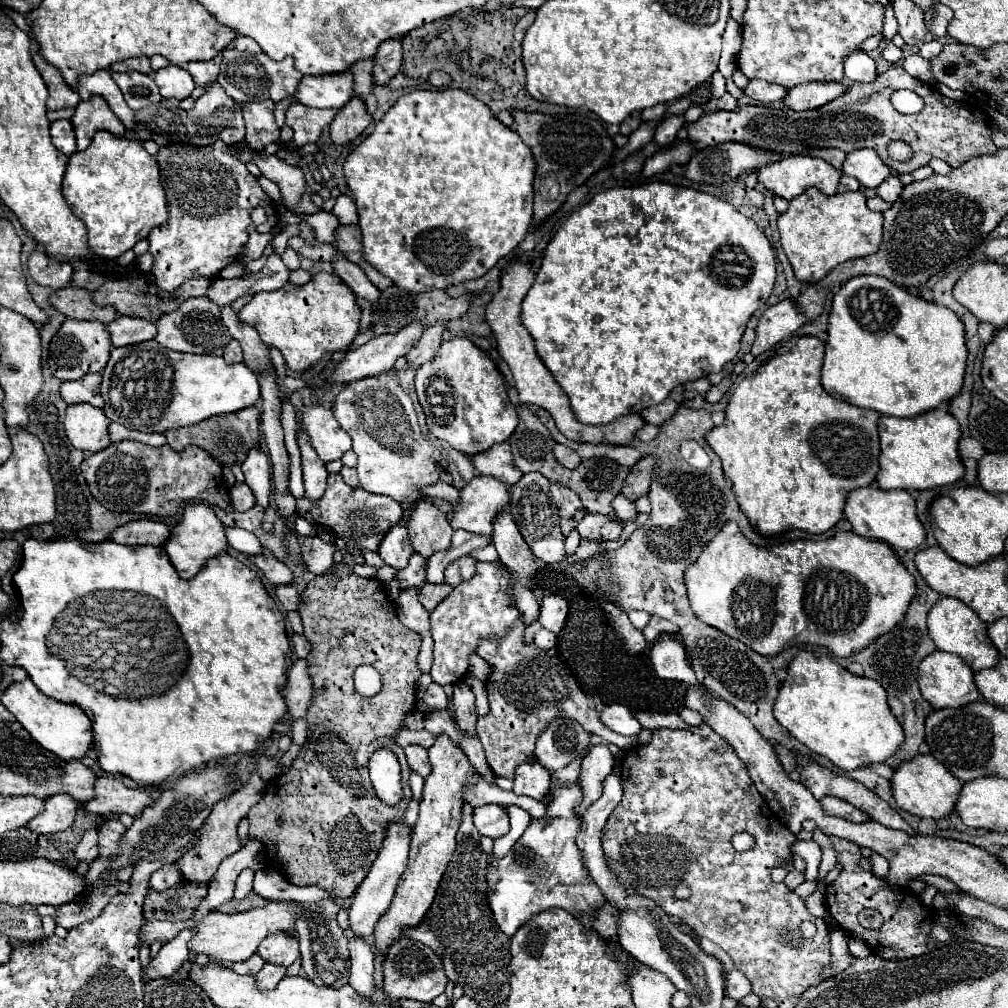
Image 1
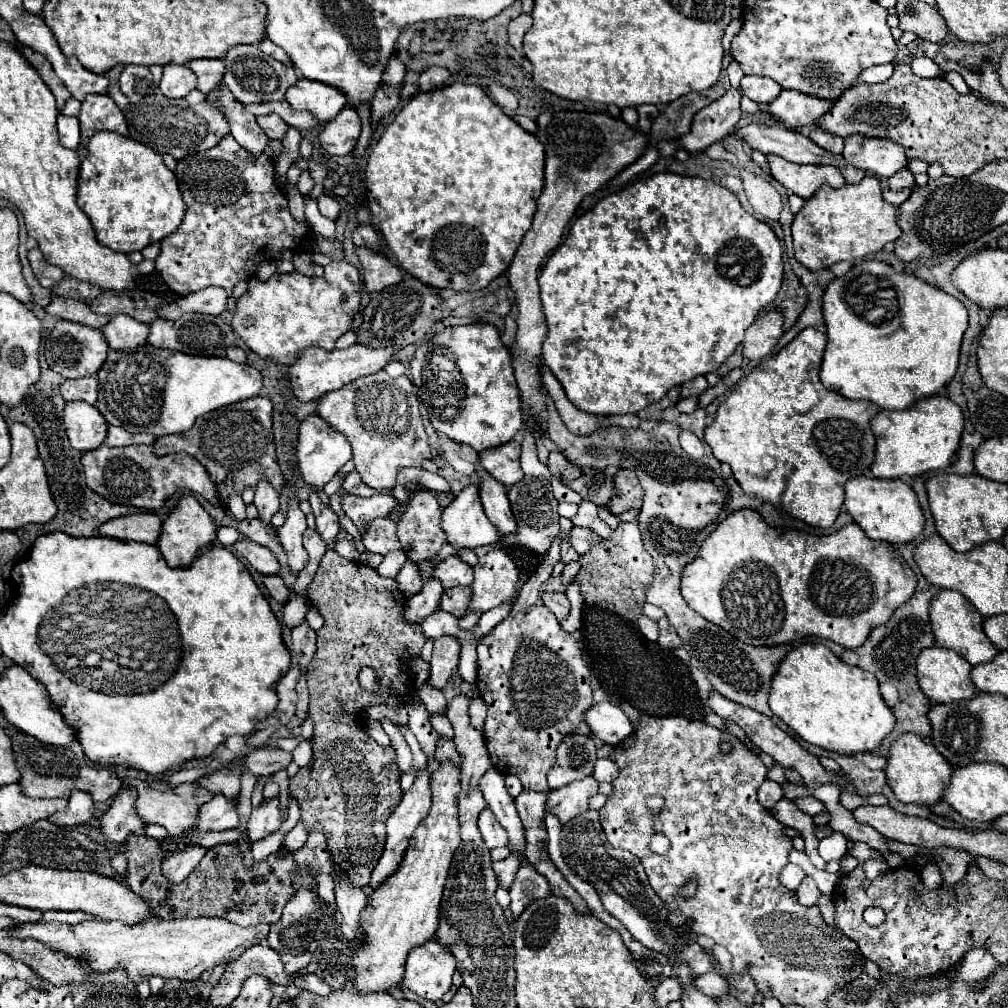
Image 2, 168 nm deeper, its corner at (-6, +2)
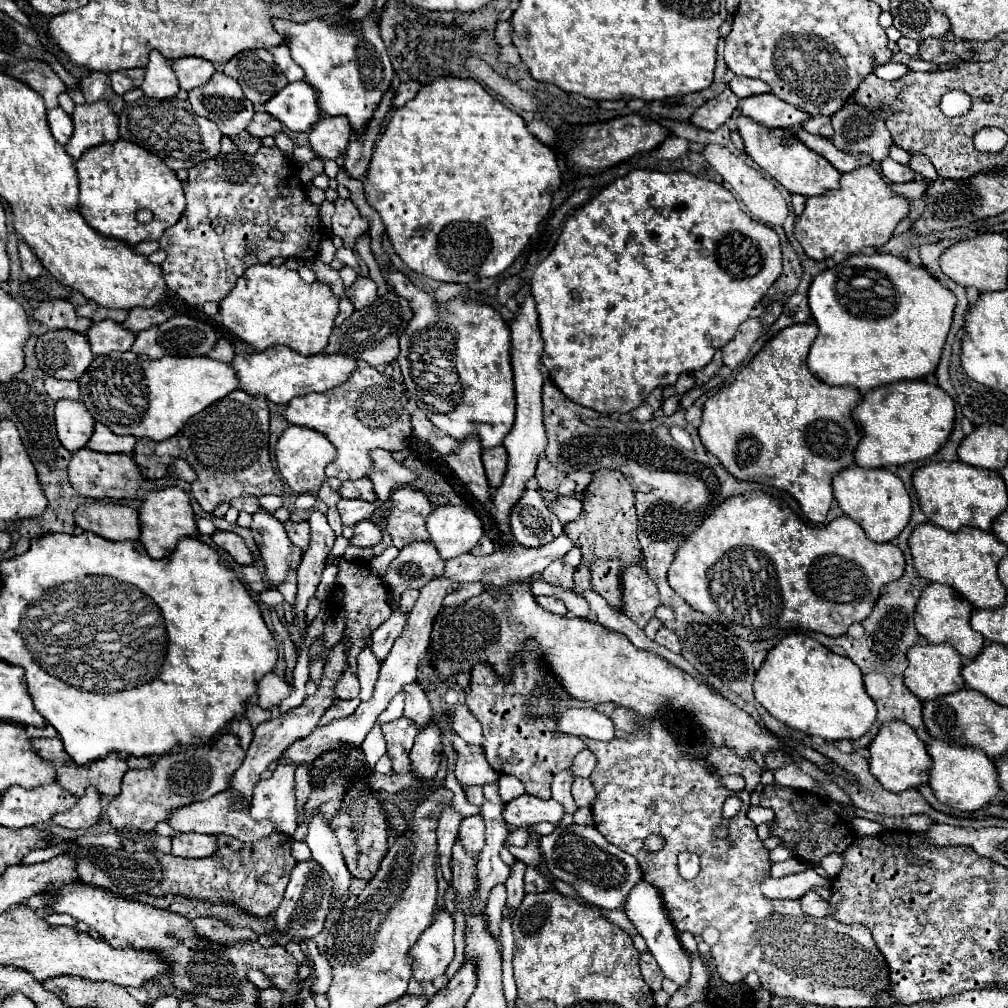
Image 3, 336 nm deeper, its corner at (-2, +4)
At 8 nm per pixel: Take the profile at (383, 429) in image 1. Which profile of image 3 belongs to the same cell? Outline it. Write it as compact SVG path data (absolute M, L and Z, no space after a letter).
M360 366L344 384L330 388L328 392L308 394L292 400L284 412L290 424L316 428L322 432L338 450L338 456L328 464L326 474L340 480L360 480L370 476L374 470L370 452L384 448L388 452L406 450L412 438L410 412L406 410L408 398L404 386L372 366Z

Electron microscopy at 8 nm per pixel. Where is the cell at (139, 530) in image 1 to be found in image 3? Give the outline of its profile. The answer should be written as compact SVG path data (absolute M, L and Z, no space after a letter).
M84 504L74 512L74 518L82 530L94 532L108 540L140 538L140 514L130 506Z

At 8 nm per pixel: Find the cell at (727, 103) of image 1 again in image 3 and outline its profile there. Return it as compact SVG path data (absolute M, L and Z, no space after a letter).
M726 86L722 94L718 94L716 98L704 102L694 114L690 124L702 130L718 130L728 118L734 116L734 112L738 110L738 98L734 92L730 92L730 88Z

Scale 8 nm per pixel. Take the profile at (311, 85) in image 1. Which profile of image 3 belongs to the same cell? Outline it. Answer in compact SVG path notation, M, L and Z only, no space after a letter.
M292 82L284 86L262 110L278 118L286 128L294 132L306 132L320 120L318 92L308 82Z

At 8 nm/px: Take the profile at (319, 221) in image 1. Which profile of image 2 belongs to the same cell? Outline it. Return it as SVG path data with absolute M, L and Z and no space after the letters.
M322 194L322 196L318 198L318 208L320 208L320 214L322 214L322 216L326 216L326 218L330 218L330 220L336 220L338 210L340 210L340 204L338 204L336 198Z

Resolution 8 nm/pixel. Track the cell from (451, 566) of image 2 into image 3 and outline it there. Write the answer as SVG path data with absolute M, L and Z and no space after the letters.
M414 542L404 546L400 554L392 560L384 580L384 586L400 596L404 590L422 588L436 576L444 574L444 560L436 552L432 542Z

